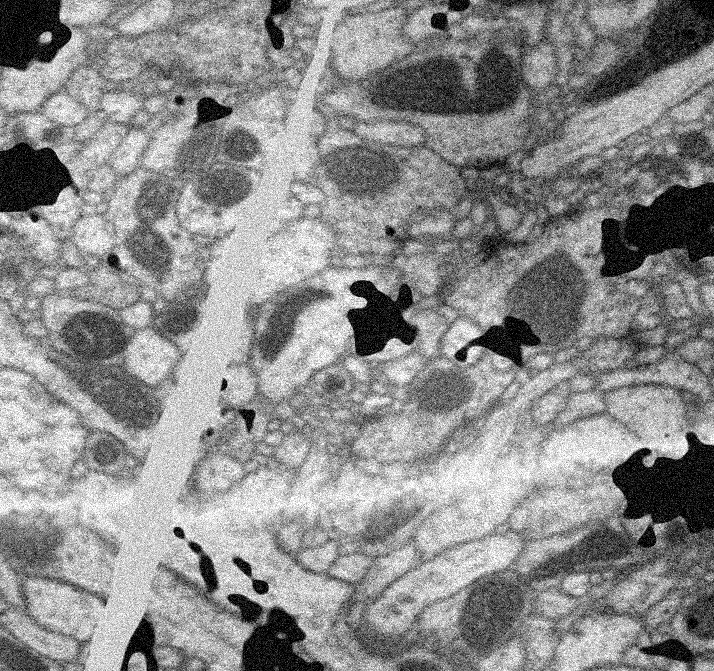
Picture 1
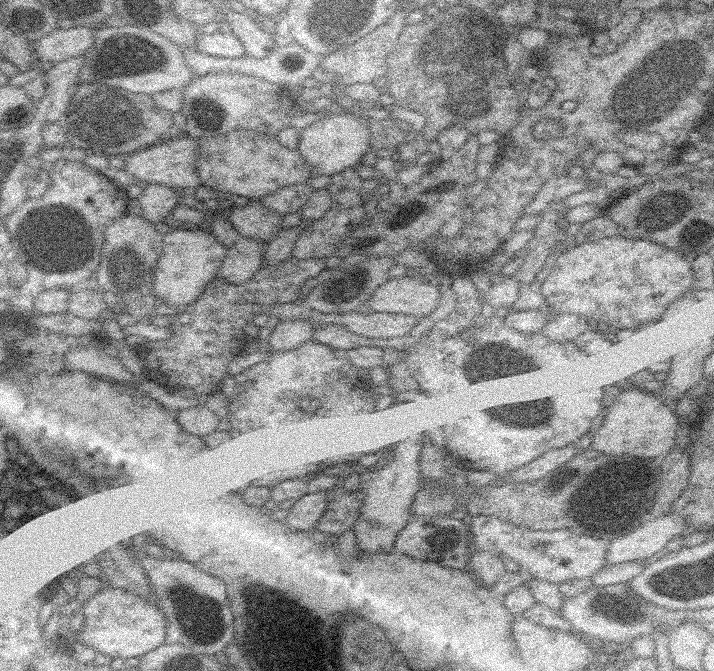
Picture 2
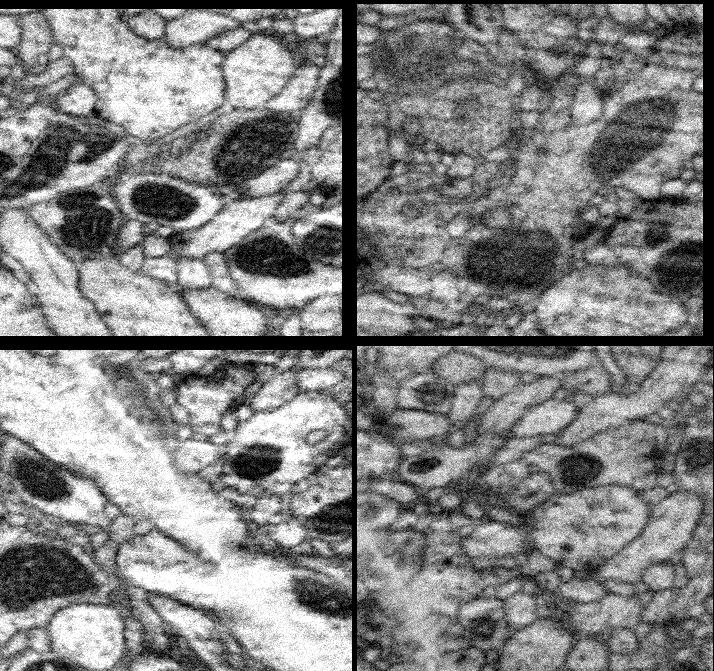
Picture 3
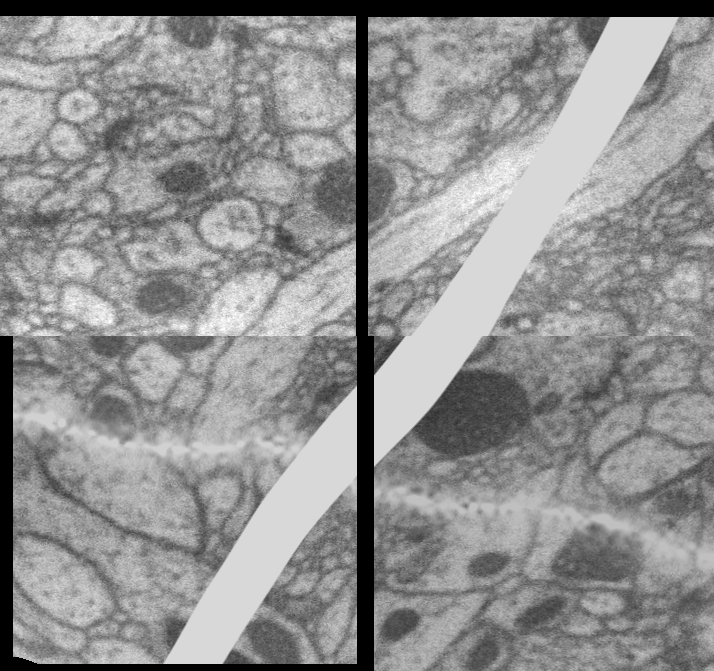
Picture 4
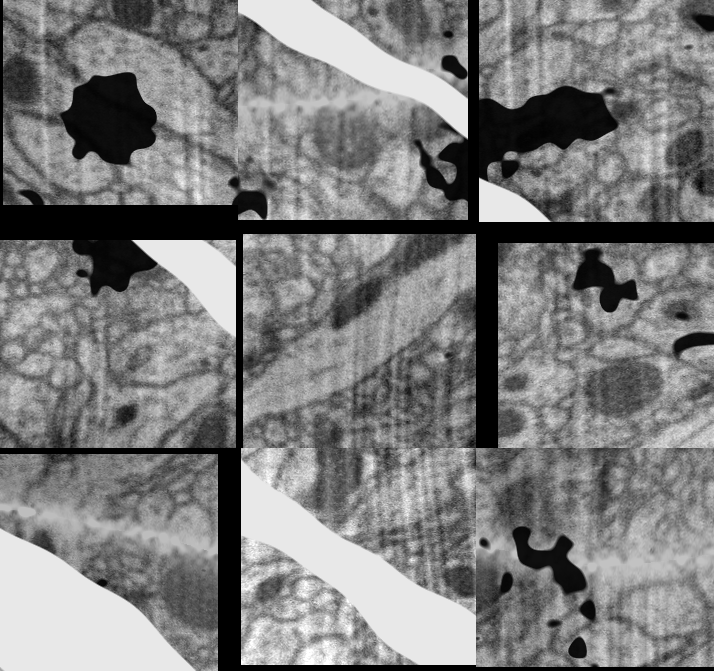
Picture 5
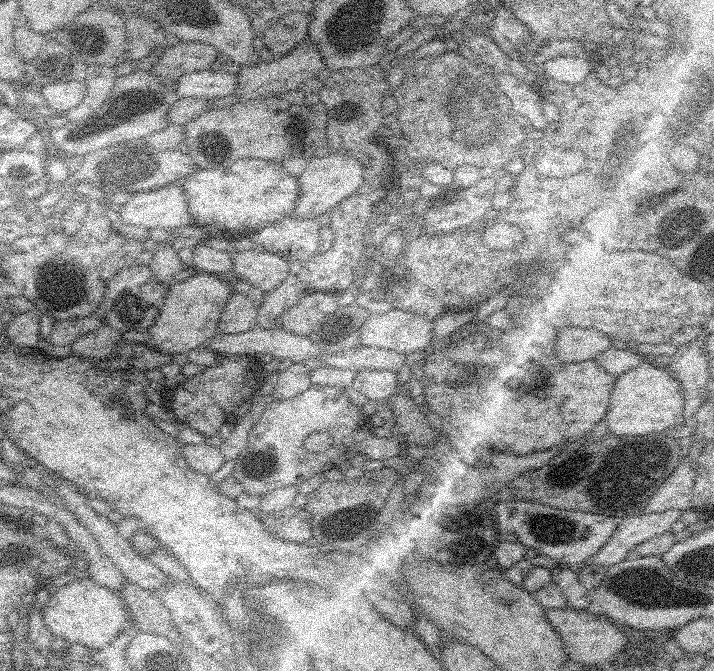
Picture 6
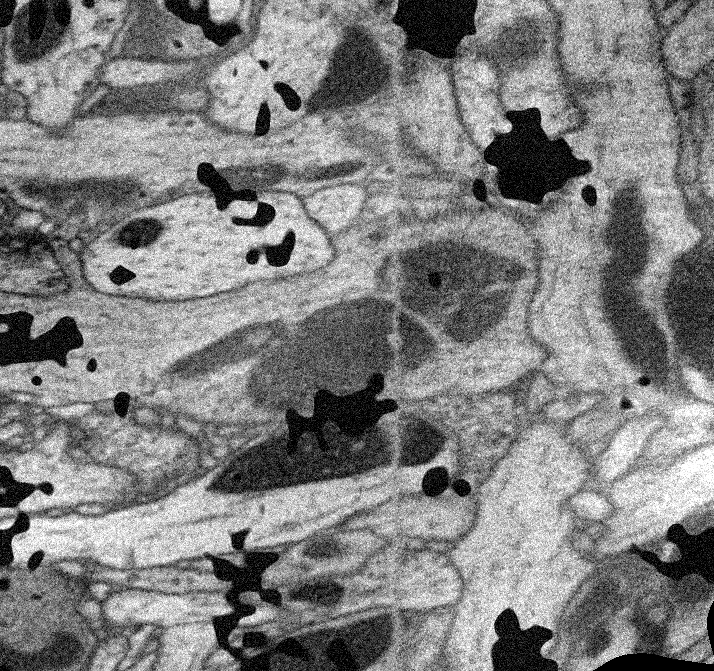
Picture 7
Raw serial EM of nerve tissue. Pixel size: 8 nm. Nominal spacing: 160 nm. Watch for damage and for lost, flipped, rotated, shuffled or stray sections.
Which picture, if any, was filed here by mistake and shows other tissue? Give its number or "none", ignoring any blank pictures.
7

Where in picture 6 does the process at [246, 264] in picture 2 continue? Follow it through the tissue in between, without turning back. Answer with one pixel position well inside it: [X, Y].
[240, 316]

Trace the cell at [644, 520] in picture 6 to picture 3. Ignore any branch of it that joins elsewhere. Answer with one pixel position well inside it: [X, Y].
[230, 227]

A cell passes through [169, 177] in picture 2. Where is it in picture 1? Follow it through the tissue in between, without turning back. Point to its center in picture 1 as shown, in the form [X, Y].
[94, 235]

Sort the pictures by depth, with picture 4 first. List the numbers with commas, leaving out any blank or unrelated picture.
4, 5, 1, 3, 6, 2

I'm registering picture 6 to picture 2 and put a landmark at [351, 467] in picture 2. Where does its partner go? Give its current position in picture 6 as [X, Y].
[346, 468]

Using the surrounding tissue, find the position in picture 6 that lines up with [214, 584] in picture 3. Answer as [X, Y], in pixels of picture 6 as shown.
[202, 572]

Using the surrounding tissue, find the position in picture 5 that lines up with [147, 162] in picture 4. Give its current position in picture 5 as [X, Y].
[645, 145]

